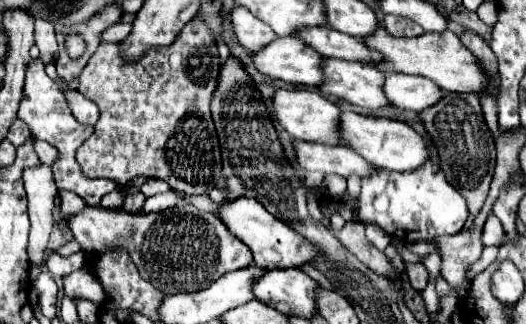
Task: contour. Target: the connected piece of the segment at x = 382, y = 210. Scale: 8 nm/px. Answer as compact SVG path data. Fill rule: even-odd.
M425 162L415 172L389 172L377 170L375 174L361 180L361 196L353 202L347 194L343 194L349 202L357 220L369 220L383 228L389 236L397 236L403 242L417 240L435 240L443 234L457 234L469 218L467 202L459 190L455 190L439 164Z

